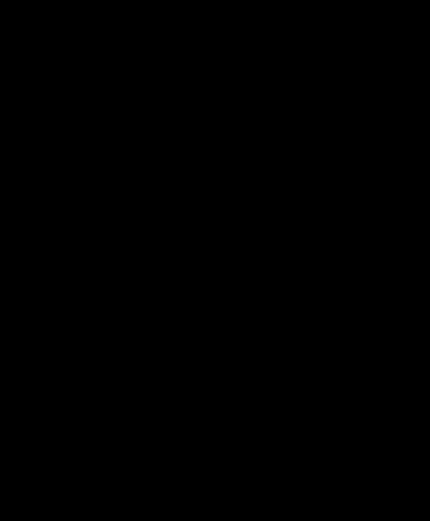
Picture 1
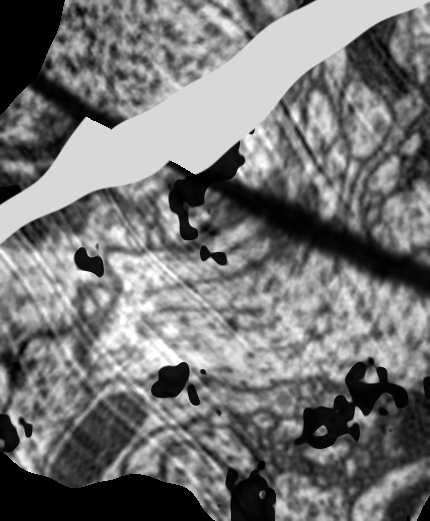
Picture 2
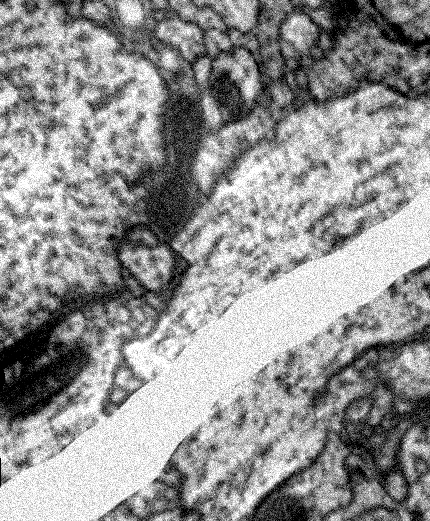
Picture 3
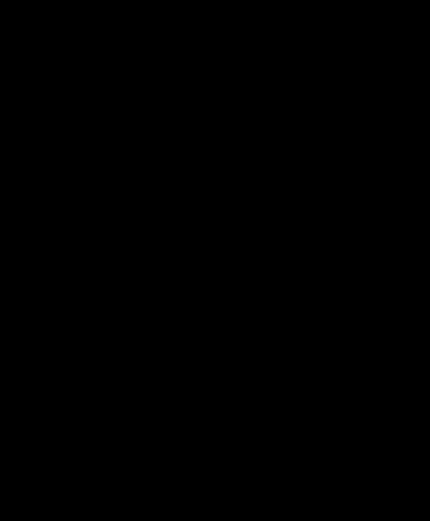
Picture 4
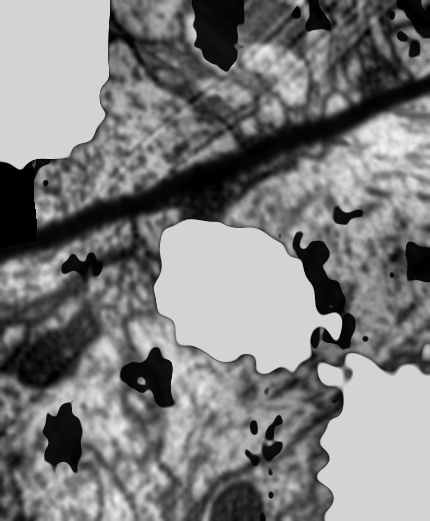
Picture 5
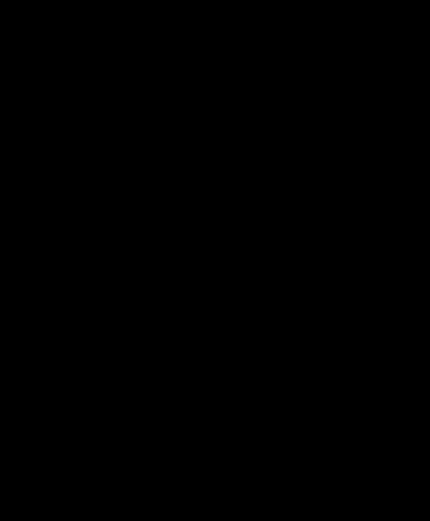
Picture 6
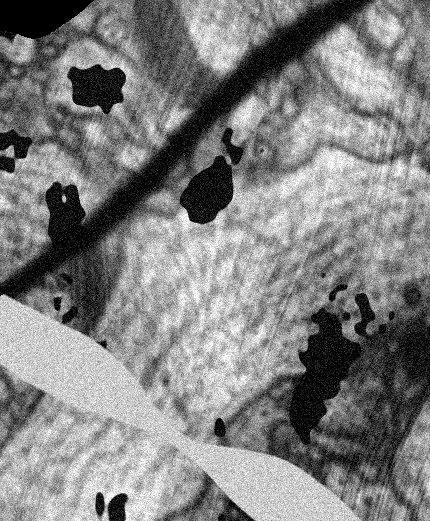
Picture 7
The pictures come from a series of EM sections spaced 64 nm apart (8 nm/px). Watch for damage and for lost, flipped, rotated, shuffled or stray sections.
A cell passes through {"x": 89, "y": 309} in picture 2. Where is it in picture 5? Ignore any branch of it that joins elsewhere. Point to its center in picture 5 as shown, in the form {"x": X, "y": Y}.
{"x": 136, "y": 403}

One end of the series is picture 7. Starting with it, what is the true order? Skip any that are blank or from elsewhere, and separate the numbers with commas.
7, 3, 5, 2

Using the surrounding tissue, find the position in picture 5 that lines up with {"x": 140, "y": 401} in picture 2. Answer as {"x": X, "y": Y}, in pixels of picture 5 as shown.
{"x": 248, "y": 488}

